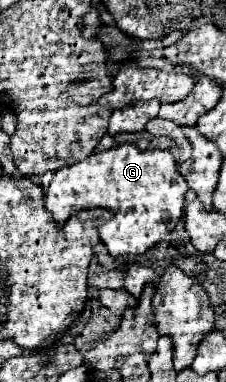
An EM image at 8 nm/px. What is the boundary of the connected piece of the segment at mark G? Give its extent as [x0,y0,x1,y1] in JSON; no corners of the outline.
[45,143,189,257]

